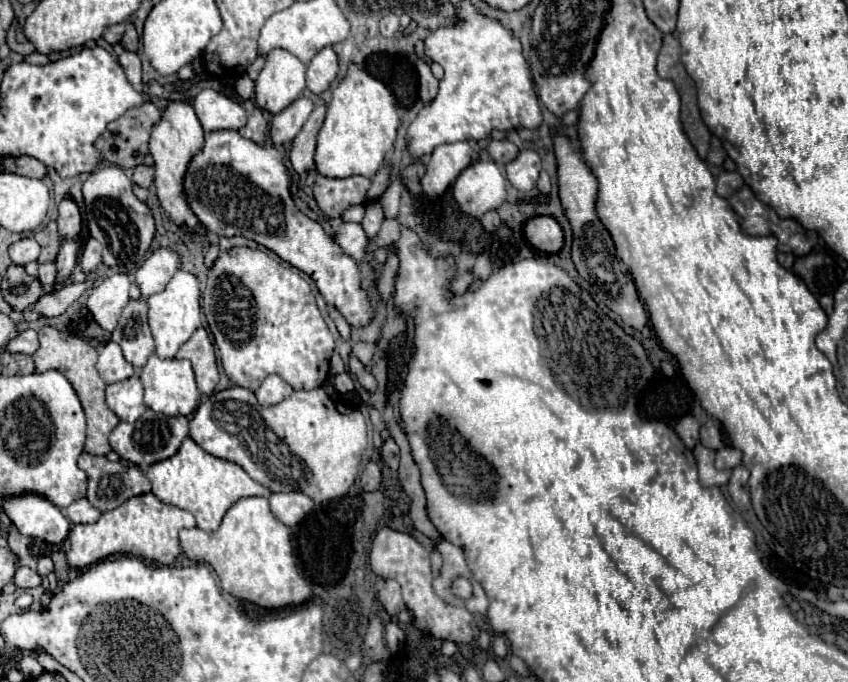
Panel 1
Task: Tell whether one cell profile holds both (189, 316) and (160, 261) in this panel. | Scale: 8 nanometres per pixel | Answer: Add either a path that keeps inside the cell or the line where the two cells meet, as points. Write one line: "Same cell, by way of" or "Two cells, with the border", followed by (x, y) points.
Two cells, with the border (146, 298), (156, 295), (165, 289), (171, 277), (180, 270)

